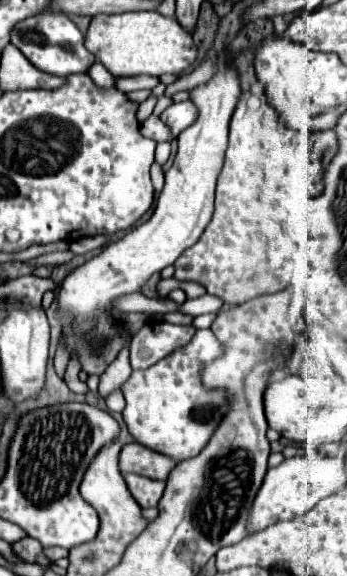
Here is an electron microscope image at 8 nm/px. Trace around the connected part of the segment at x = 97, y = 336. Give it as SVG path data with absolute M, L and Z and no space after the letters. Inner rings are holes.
M229 65L221 67L209 83L191 91L191 101L197 105L199 117L177 137L179 151L173 167L165 171L165 187L159 193L151 219L135 227L123 239L107 245L97 257L77 267L61 283L57 297L63 331L61 341L65 341L69 355L77 353L81 369L87 375L103 375L117 359L119 351L129 345L129 335L121 329L121 321L115 317L111 303L121 295L139 293L155 273L173 265L185 249L197 243L211 221L215 183L227 149L227 127L239 93L241 87L237 73ZM87 321L95 321L95 325L91 331L81 331L79 327Z

